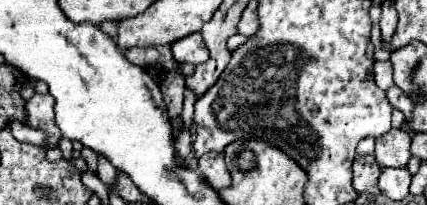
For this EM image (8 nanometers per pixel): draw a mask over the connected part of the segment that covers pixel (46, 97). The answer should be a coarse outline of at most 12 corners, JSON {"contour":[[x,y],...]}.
{"contour":[[50,94],[26,102],[28,126],[48,132],[54,144],[62,134],[54,122]]}

